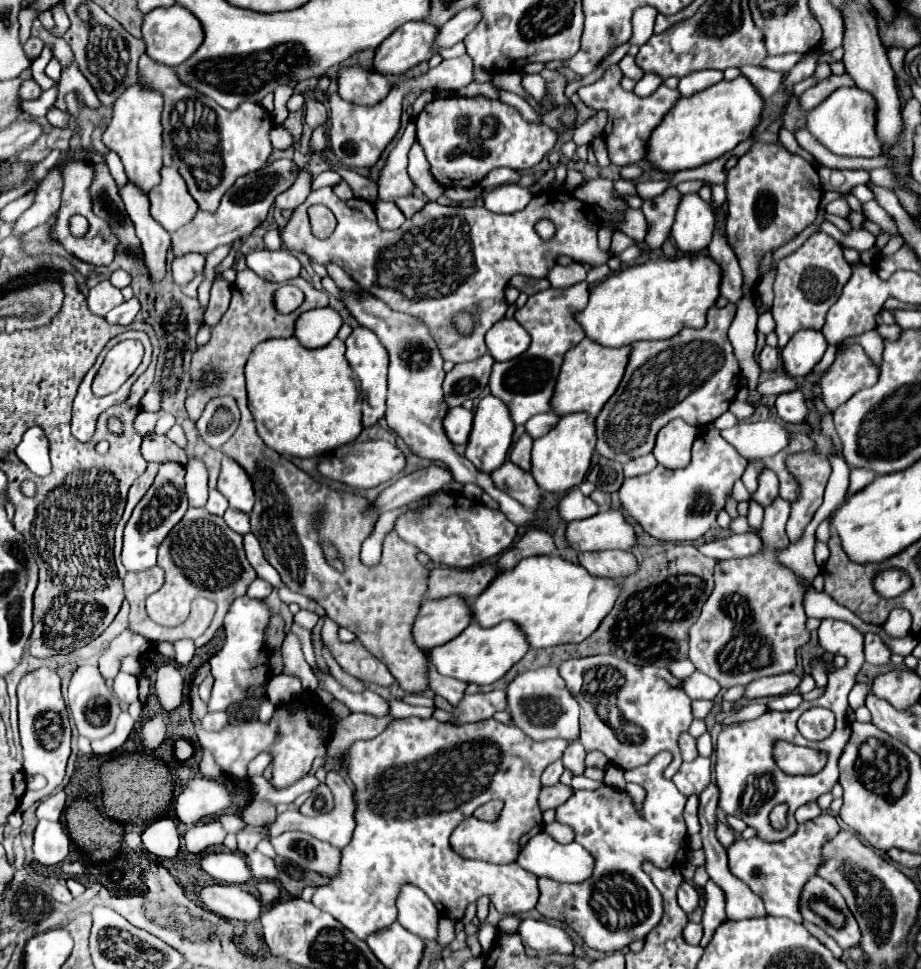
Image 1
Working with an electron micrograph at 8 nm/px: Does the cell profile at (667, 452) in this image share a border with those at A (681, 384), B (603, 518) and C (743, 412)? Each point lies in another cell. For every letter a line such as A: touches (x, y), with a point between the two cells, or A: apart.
A: touches (668, 423)
B: apart
C: apart

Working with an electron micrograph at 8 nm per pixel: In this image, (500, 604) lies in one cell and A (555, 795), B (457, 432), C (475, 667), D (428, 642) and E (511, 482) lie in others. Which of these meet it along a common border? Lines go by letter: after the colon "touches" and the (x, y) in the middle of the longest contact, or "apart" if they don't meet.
A: apart
B: apart
C: touches (506, 620)
D: touches (471, 611)
E: apart

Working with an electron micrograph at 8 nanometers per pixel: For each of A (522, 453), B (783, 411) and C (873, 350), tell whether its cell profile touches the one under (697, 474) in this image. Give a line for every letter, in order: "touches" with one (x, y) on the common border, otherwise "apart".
A: apart
B: apart
C: apart

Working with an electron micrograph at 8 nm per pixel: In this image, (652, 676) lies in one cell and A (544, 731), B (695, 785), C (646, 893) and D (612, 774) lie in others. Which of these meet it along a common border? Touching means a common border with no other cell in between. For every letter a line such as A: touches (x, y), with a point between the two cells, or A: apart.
A: touches (579, 708)
B: touches (677, 771)
C: touches (652, 758)
D: touches (617, 765)

